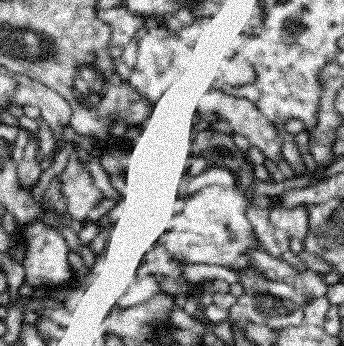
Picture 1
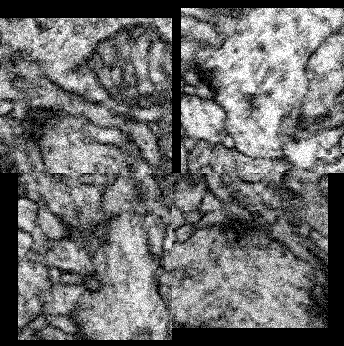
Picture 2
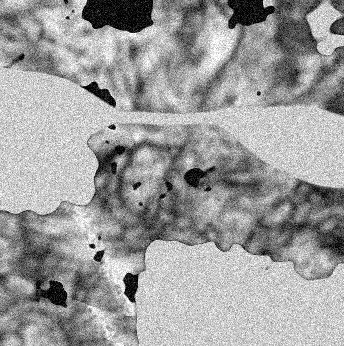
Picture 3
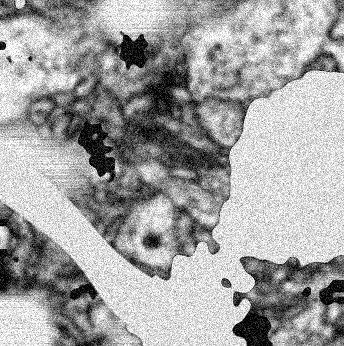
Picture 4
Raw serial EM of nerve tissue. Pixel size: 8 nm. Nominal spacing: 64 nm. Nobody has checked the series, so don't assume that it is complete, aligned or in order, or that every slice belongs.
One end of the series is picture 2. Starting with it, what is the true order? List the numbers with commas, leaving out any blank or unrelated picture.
2, 3, 1, 4

